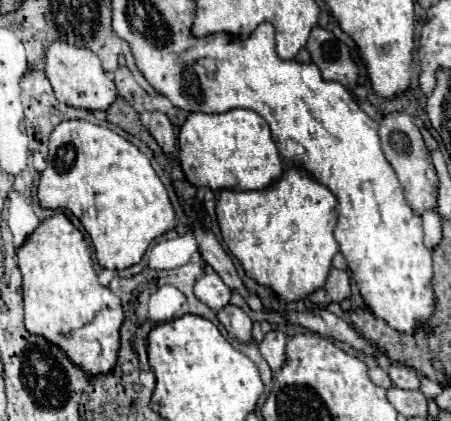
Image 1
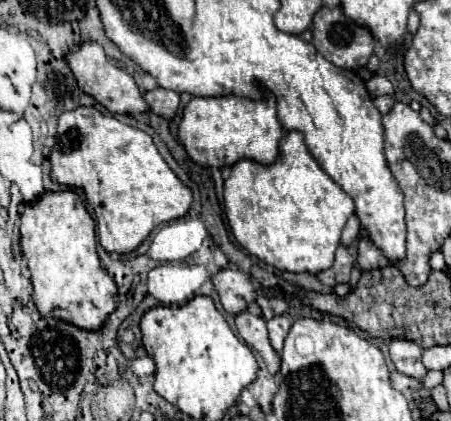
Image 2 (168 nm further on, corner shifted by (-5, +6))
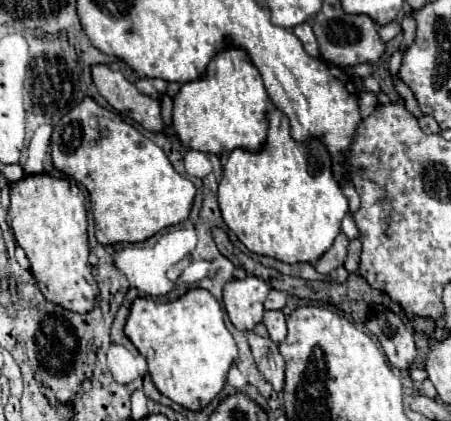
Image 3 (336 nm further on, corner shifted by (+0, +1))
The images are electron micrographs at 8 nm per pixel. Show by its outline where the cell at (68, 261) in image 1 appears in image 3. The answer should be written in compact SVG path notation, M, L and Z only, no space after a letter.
M30 175L10 187L8 221L16 243L24 249L30 271L46 301L74 313L88 313L96 307L98 283L88 263L88 217L84 193L72 179Z

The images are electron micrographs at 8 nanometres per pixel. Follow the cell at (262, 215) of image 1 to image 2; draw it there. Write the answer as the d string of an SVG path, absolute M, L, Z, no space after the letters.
M297 130L283 132L279 142L279 156L273 164L261 164L255 160L239 160L231 166L231 174L225 180L225 214L235 240L259 260L287 272L311 272L317 274L333 266L333 256L341 240L341 232L355 212L351 196L347 196L315 162L309 154L303 134Z

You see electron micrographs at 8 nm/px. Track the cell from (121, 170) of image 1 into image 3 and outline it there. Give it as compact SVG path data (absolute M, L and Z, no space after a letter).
M90 97L78 103L54 127L52 163L60 173L72 177L88 189L90 211L96 221L96 239L104 247L116 243L142 243L154 233L186 221L196 195L196 187L192 185L192 181L174 171L168 157L154 141L144 137L132 125L124 123L116 113L98 107Z

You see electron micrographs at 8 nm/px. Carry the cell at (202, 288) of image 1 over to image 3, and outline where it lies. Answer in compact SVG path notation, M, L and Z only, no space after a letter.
M258 277L232 279L224 285L224 293L222 293L224 309L236 329L248 331L262 321L264 315L262 303L268 291L270 285L260 281Z

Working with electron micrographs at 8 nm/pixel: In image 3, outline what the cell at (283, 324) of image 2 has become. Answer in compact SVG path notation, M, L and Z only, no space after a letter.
M266 311L264 313L264 325L268 329L268 335L274 343L282 343L286 337L286 319L282 311Z

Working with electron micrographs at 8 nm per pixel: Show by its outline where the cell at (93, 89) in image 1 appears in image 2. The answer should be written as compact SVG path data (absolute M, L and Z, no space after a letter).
M83 42L77 50L69 52L67 62L81 86L83 92L91 94L99 104L103 104L109 112L117 112L117 114L143 114L149 110L149 106L145 104L135 80L121 68L117 68L113 64L113 60L109 60L103 52L103 48L95 42Z

